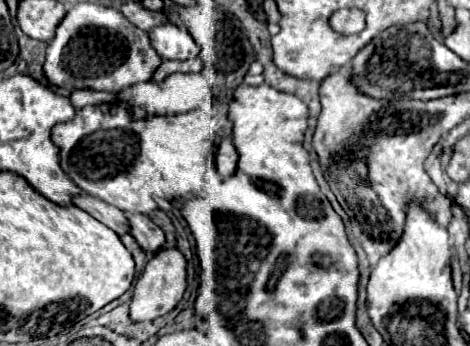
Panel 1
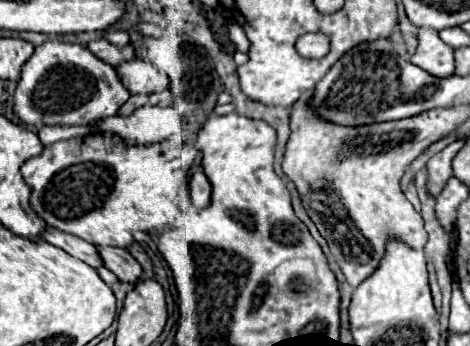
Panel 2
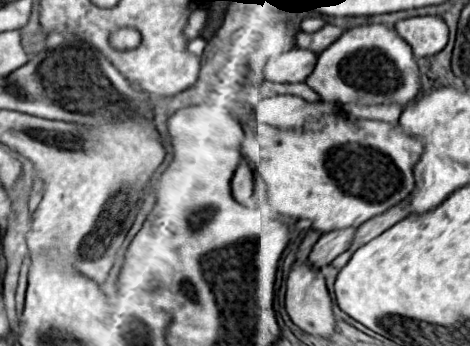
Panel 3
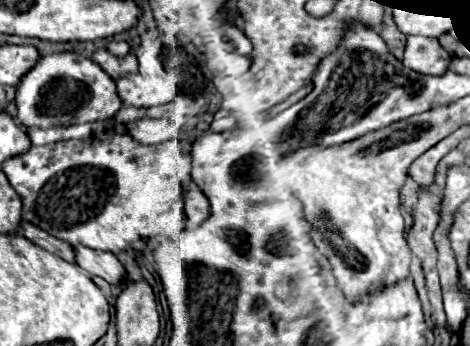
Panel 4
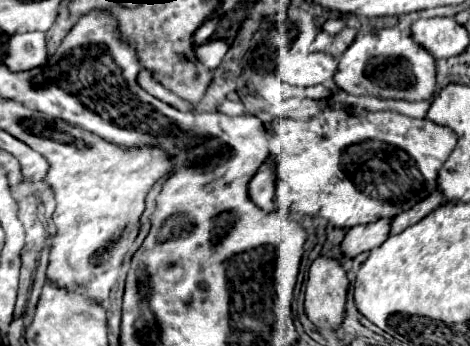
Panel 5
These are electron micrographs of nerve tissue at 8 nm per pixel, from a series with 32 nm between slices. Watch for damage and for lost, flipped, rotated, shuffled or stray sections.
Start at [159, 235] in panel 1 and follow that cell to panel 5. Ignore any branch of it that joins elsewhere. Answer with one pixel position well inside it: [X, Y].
[361, 238]

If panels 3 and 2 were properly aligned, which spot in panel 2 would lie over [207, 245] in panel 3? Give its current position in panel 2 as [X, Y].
[240, 249]

